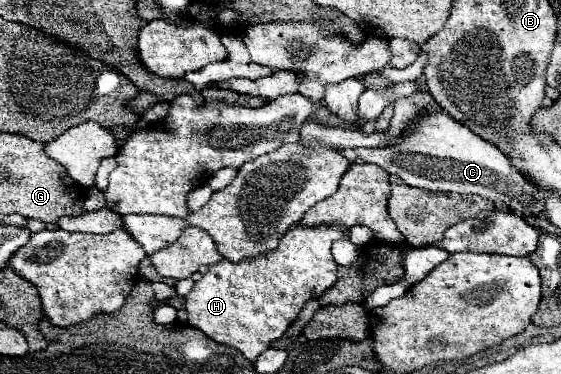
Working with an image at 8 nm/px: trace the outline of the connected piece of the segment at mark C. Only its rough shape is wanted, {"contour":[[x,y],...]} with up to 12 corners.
{"contour":[[445,112],[367,162],[433,192],[479,194],[523,218],[545,192]]}

